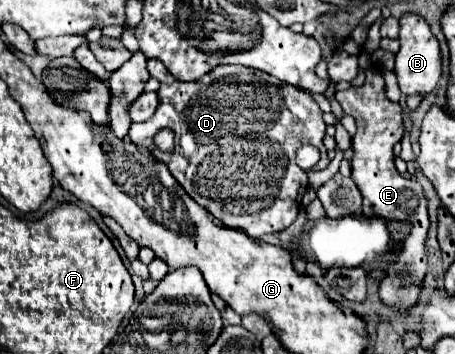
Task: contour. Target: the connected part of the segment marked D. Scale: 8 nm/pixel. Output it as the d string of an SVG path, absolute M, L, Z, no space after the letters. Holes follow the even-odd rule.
M147 60L147 70L153 78L161 82L159 88L159 108L151 120L143 124L131 124L129 138L131 142L145 146L153 152L157 160L163 160L177 182L187 190L187 194L201 204L207 212L219 218L227 228L243 230L251 238L261 238L263 234L281 232L297 218L301 198L307 192L309 178L307 172L295 164L295 152L303 144L313 144L321 152L321 160L317 162L315 170L323 170L329 164L327 150L323 146L325 138L325 122L323 112L311 98L311 94L291 88L289 84L229 84L225 78L233 76L249 76L249 74L263 74L259 70L249 70L243 66L219 66L203 76L199 82L181 82L173 78L173 74L165 68L159 60ZM163 128L179 130L175 132L175 152L161 152L155 144L155 134Z

